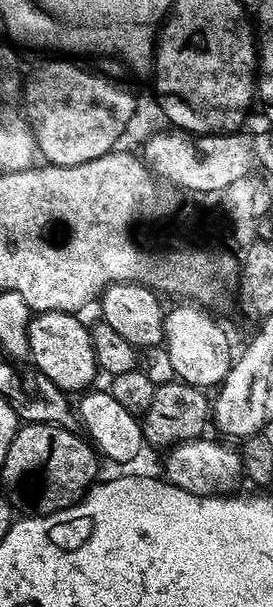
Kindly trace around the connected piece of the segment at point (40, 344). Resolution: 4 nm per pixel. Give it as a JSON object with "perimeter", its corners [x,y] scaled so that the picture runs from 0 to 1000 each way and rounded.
{"perimeter":[[[154,514],[121,519],[106,530],[114,598],[132,598],[158,624],[209,633],[238,649],[293,649],[333,641],[359,621],[337,549],[326,535],[308,535],[293,524],[256,514]]]}

